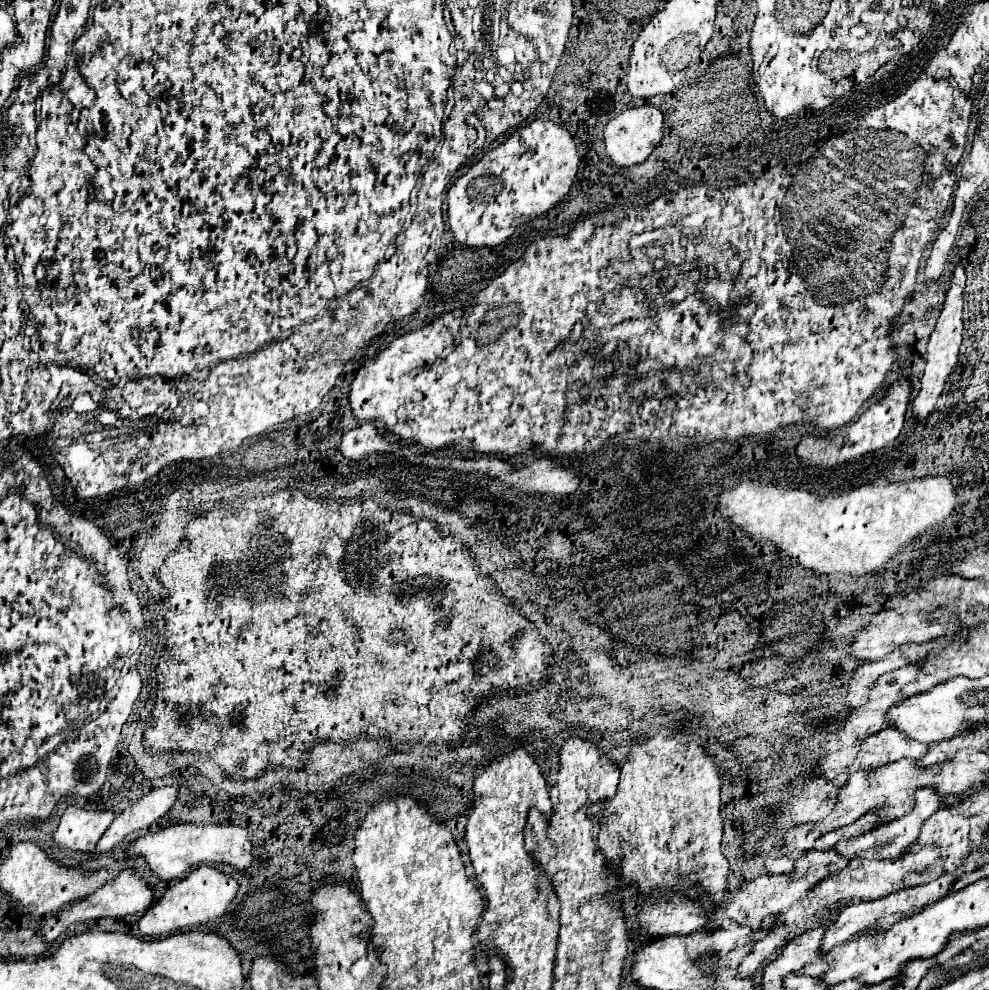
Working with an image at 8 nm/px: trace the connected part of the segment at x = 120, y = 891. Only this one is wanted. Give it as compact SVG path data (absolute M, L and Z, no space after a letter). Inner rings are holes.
M124 869L120 875L94 895L80 903L90 903L88 919L128 917L144 913L154 901L154 887L148 885L136 869Z

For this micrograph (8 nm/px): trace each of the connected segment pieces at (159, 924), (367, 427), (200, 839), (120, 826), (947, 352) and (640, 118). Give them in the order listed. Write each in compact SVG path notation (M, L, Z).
M198 867L182 881L176 881L164 893L164 897L160 901L156 901L140 917L139 930L144 937L164 937L164 935L174 935L186 927L196 927L200 923L208 923L208 921L222 917L226 913L228 905L238 895L238 889L240 889L240 885L234 877L224 875L212 867Z
M362 423L360 427L348 431L344 437L342 437L342 443L340 443L340 451L346 459L360 459L368 453L384 453L384 447L388 445L388 439L384 439L380 435L380 431L376 429L376 425L372 423Z
M172 825L154 833L146 833L144 837L136 839L128 849L128 855L144 855L150 869L158 873L162 881L172 881L188 873L194 865L204 863L228 863L240 871L248 869L254 861L252 855L252 841L248 839L248 831L236 825Z
M160 787L160 789L152 791L150 795L146 795L142 801L138 801L132 807L124 809L114 819L112 827L108 827L108 831L100 837L96 851L98 853L110 851L126 835L130 835L130 833L134 833L138 829L150 827L154 821L158 821L160 817L164 817L172 809L172 805L176 803L176 797L178 797L176 787Z
M958 263L958 267L954 269L952 273L952 281L950 281L950 289L946 293L946 299L944 299L944 307L942 307L942 313L940 313L940 319L930 335L930 341L928 341L928 349L926 349L926 369L924 369L924 377L922 377L922 387L918 391L918 395L914 397L912 401L912 417L916 423L924 423L924 419L932 413L948 377L950 377L950 371L954 369L956 361L958 361L958 349L960 349L960 343L962 343L962 331L964 331L964 325L962 325L962 315L964 315L964 287L966 287L966 281L968 275L966 275L966 265Z
M644 105L638 109L626 109L624 113L616 115L614 119L608 121L604 127L604 147L606 147L606 157L612 159L618 167L620 165L636 165L644 162L654 147L660 143L664 135L662 127L662 111L652 105Z

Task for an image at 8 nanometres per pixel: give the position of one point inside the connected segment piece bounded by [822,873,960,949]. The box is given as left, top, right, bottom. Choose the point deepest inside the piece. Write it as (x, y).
(860, 915)

